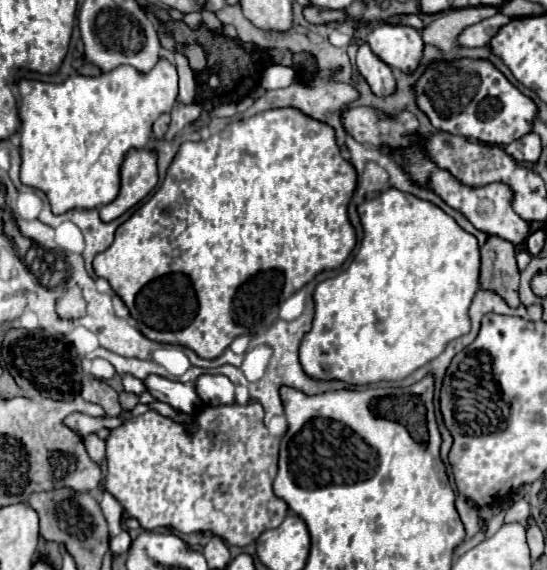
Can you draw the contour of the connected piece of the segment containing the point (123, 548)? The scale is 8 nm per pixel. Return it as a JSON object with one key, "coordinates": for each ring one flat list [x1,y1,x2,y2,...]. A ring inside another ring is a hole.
{"coordinates":[[123,529,117,537,113,537,111,539,111,551,113,553,127,553,129,551,129,547,131,547,131,539,129,539,129,533]]}

